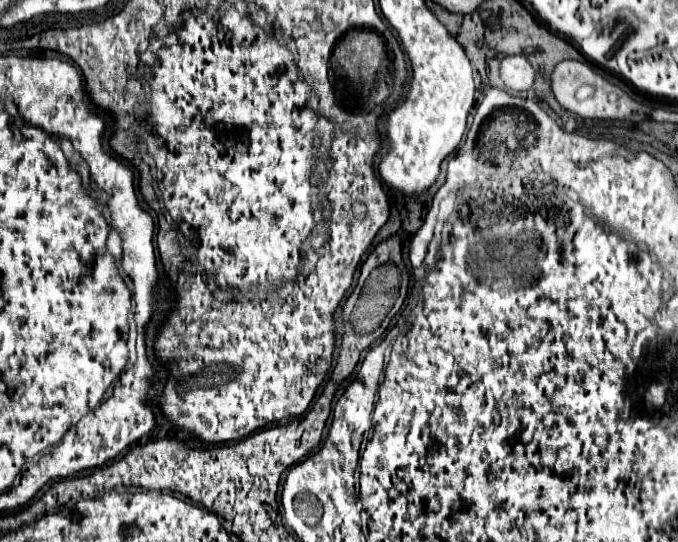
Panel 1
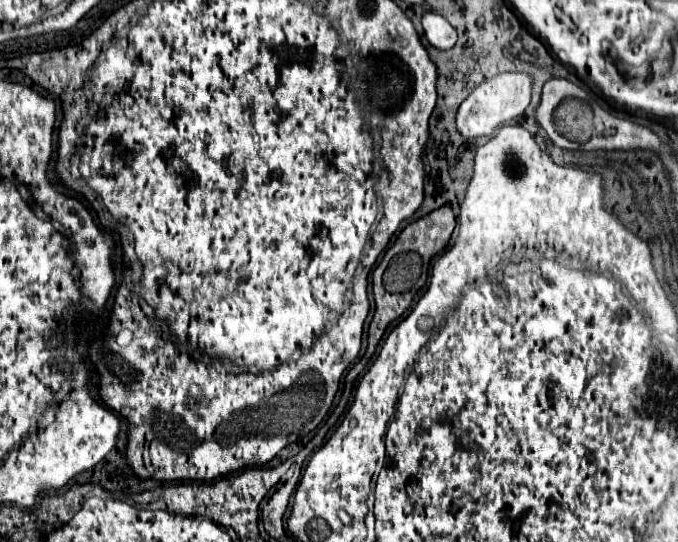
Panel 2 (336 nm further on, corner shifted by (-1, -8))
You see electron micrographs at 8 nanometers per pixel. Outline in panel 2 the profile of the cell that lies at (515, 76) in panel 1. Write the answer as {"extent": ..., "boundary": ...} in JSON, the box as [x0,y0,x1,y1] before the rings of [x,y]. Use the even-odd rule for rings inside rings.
{"extent":[455,73,531,139],"boundary":[[[501,73],[501,75],[481,83],[461,103],[461,107],[457,109],[457,117],[455,117],[457,119],[457,131],[465,139],[487,137],[499,125],[505,125],[507,121],[523,115],[529,101],[531,101],[531,77],[527,73]]]}

